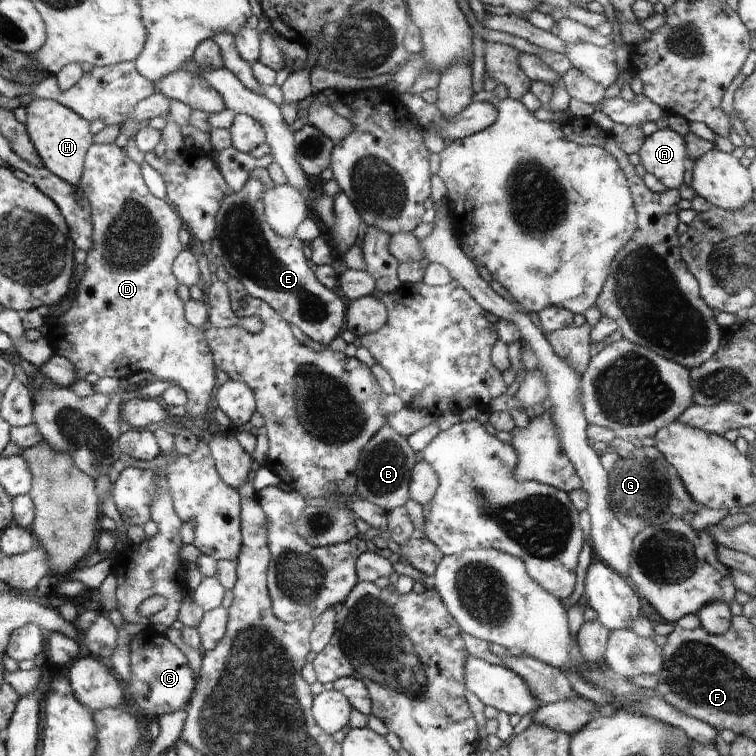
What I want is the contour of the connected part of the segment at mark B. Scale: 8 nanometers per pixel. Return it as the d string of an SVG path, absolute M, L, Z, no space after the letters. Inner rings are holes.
M384 424L364 446L358 459L356 496L380 506L386 512L404 506L409 499L409 482L416 463L414 454L407 437L398 434L390 424Z

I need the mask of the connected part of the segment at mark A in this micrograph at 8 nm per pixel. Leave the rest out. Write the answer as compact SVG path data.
M666 127L646 137L639 152L640 164L667 189L680 188L688 179L689 167L684 137Z

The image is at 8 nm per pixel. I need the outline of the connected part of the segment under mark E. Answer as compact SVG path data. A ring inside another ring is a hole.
M249 176L246 184L238 192L230 192L223 199L222 207L215 219L215 235L210 246L216 263L226 268L232 278L243 281L247 288L248 296L259 298L271 305L273 309L287 322L292 322L306 334L328 347L330 342L339 336L346 323L346 306L341 299L341 294L333 289L326 288L316 278L315 267L310 263L307 252L307 243L302 240L294 240L276 233L271 225L268 225L264 212L265 186L254 176Z

